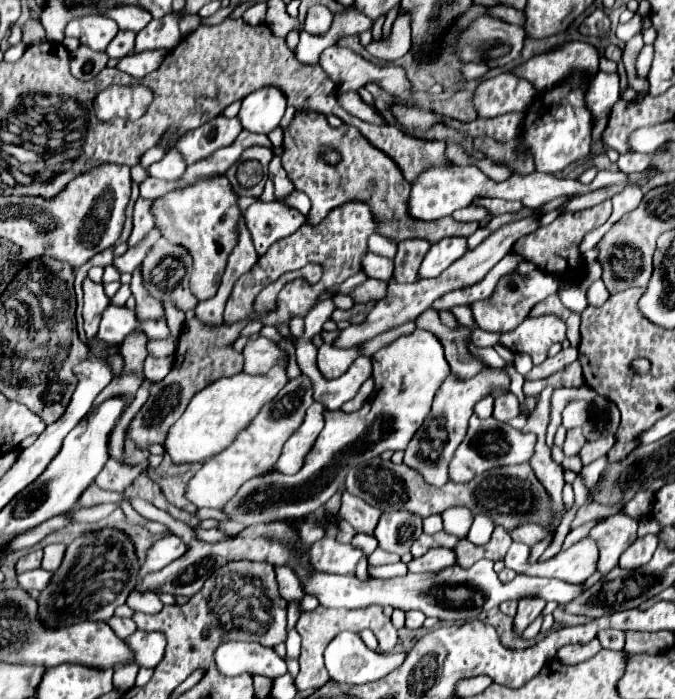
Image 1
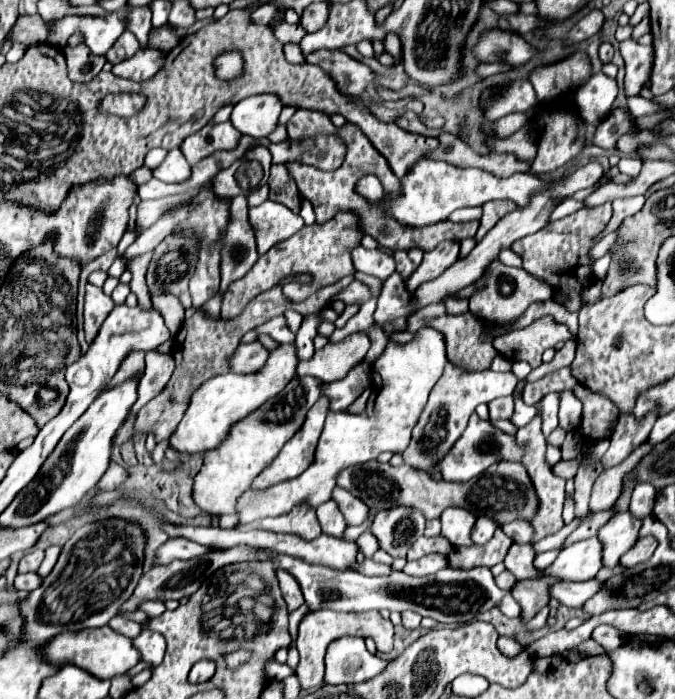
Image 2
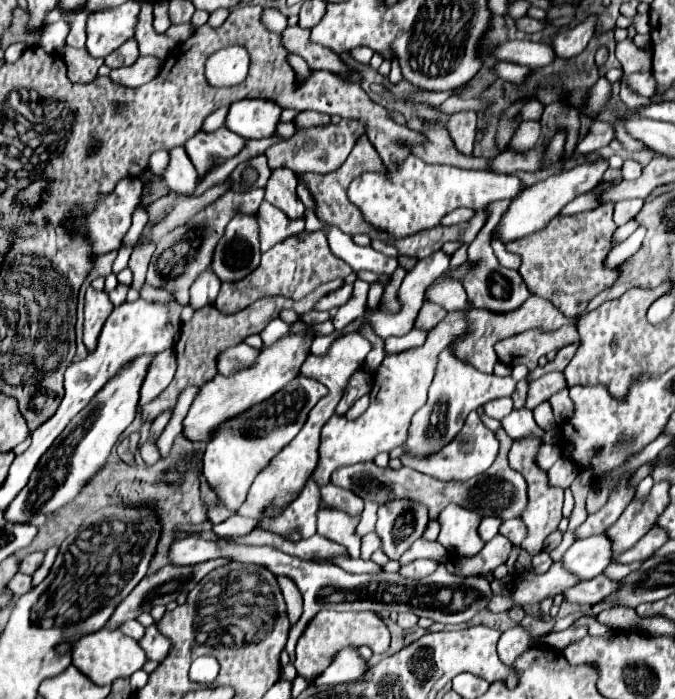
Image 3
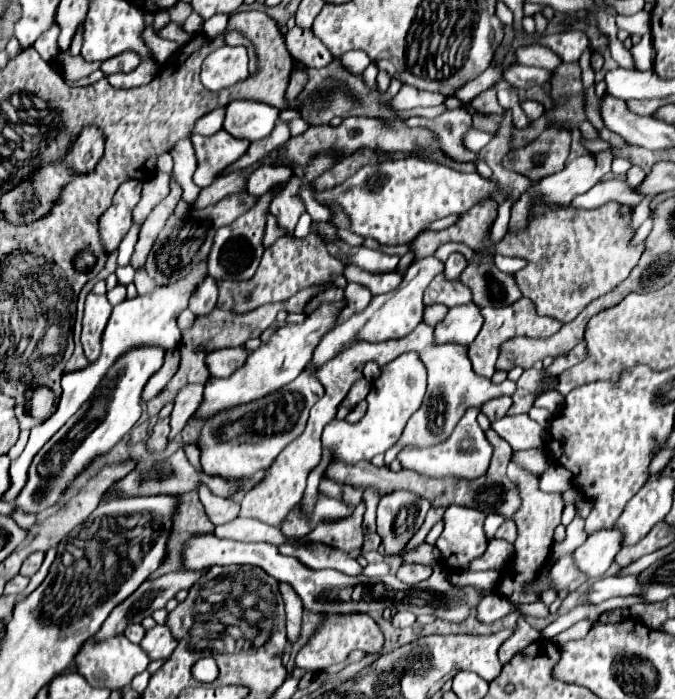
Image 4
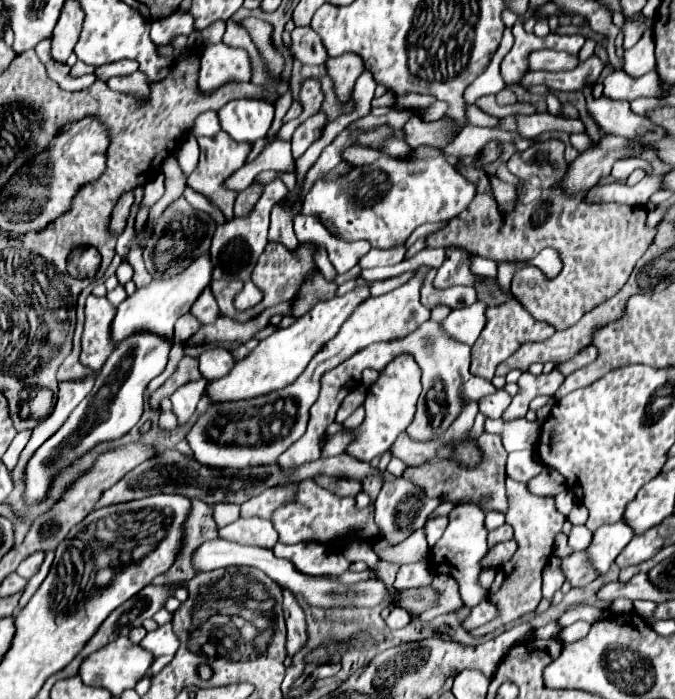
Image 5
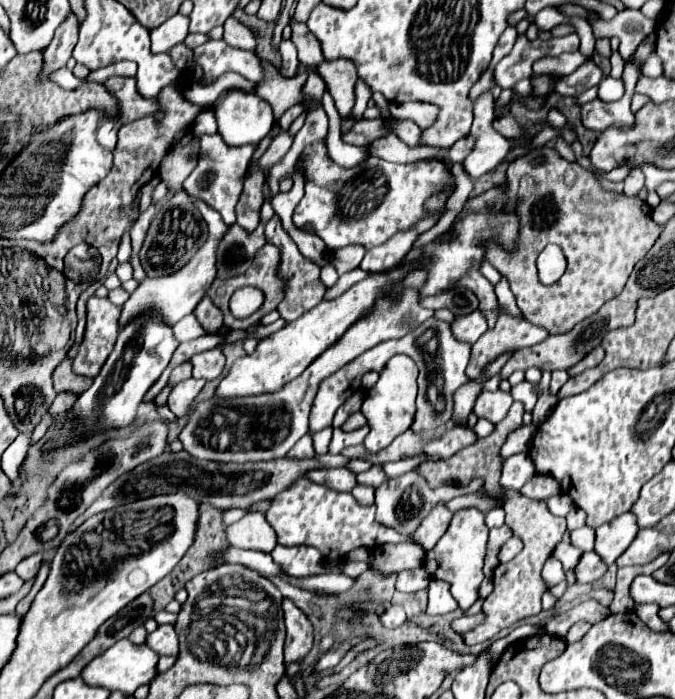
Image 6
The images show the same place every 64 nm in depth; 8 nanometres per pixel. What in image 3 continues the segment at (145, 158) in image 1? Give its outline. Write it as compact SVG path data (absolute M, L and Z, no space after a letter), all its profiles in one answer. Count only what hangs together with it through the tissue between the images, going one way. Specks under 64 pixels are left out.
M158 150L158 152L154 152L152 156L150 156L150 170L154 172L154 174L160 174L162 172L162 168L166 168L166 164L168 164L168 152L166 150Z

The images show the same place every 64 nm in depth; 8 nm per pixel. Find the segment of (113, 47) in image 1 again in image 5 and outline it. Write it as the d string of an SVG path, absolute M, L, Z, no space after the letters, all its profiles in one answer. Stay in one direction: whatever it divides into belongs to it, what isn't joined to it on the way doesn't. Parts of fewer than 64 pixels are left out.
M118 60L118 62L110 62L110 64L104 64L100 68L94 70L94 74L100 78L100 80L108 80L112 76L122 76L122 74L132 74L138 70L138 62L136 60Z

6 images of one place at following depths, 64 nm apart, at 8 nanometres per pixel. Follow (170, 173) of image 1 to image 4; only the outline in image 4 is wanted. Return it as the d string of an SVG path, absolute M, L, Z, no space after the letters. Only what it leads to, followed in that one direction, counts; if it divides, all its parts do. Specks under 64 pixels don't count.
M190 138L180 140L172 148L170 154L174 158L172 178L182 188L182 200L194 202L198 198L198 194L200 194L200 188L192 180L194 170L196 170L196 158L194 158L194 150L192 150L192 144L190 144Z

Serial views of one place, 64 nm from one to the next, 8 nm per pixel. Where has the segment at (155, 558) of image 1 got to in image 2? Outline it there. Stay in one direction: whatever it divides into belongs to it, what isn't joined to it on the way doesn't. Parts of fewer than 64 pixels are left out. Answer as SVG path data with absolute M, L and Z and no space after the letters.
M168 538L158 550L156 550L156 566L170 564L172 560L188 560L190 556L198 556L206 552L208 546L200 546L186 538Z

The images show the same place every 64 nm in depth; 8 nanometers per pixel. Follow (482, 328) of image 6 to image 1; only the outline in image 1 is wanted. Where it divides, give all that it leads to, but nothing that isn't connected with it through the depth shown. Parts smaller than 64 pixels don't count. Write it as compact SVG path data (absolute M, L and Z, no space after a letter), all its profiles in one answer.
M414 330L408 336L400 336L392 344L380 348L372 356L376 390L364 402L358 412L346 414L342 410L324 412L324 430L316 438L314 446L304 458L304 466L294 474L286 476L278 470L254 476L240 486L236 496L224 506L228 520L244 526L258 522L276 522L286 518L304 518L318 512L332 494L344 484L346 466L350 462L362 462L380 456L386 450L404 450L416 430L424 424L432 410L432 400L448 376L448 362L440 340L426 330Z

